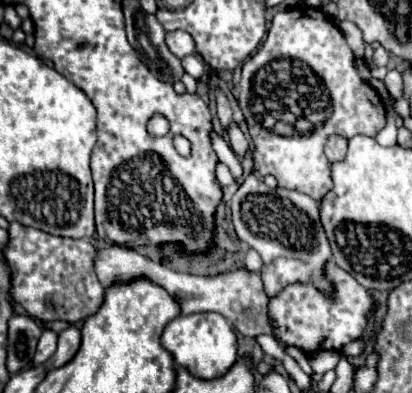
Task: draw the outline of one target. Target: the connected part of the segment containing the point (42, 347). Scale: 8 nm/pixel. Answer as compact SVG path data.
M44 330L44 332L42 332L42 336L40 336L40 340L38 340L36 356L34 356L34 360L32 360L32 366L44 364L44 362L54 354L54 350L56 350L56 338L58 338L58 334L52 332L52 330Z

